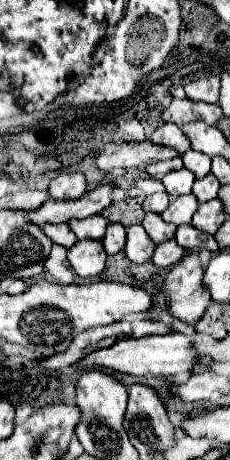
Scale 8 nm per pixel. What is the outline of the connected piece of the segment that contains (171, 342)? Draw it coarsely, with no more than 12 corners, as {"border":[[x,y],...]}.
{"border":[[182,333],[122,339],[80,361],[128,375],[192,371]]}

